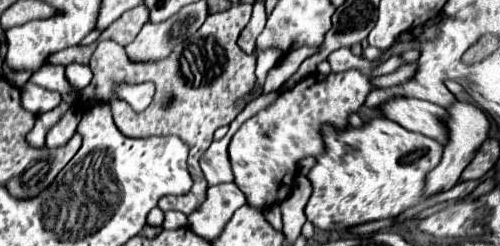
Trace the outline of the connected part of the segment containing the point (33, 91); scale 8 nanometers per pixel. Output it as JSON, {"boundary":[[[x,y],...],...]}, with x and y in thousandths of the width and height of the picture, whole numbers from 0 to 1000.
{"boundary":[[[64,333],[44,350],[44,431],[60,455],[96,455],[108,431],[116,431],[120,407],[124,407],[120,382],[104,366],[88,366],[84,350],[72,350]]]}

